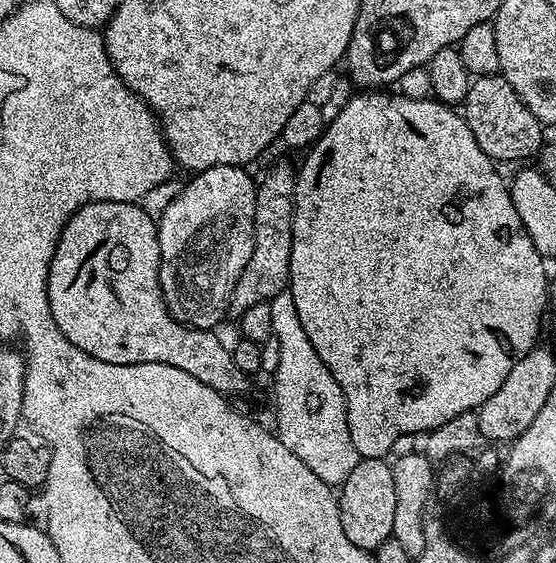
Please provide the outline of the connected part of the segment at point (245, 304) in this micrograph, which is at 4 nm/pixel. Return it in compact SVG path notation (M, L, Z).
M275 164L260 179L255 193L255 233L253 254L237 278L237 286L227 303L227 311L238 318L249 306L268 303L288 287L291 279L291 251L293 250L293 210L295 209L295 178L297 172L287 164Z

